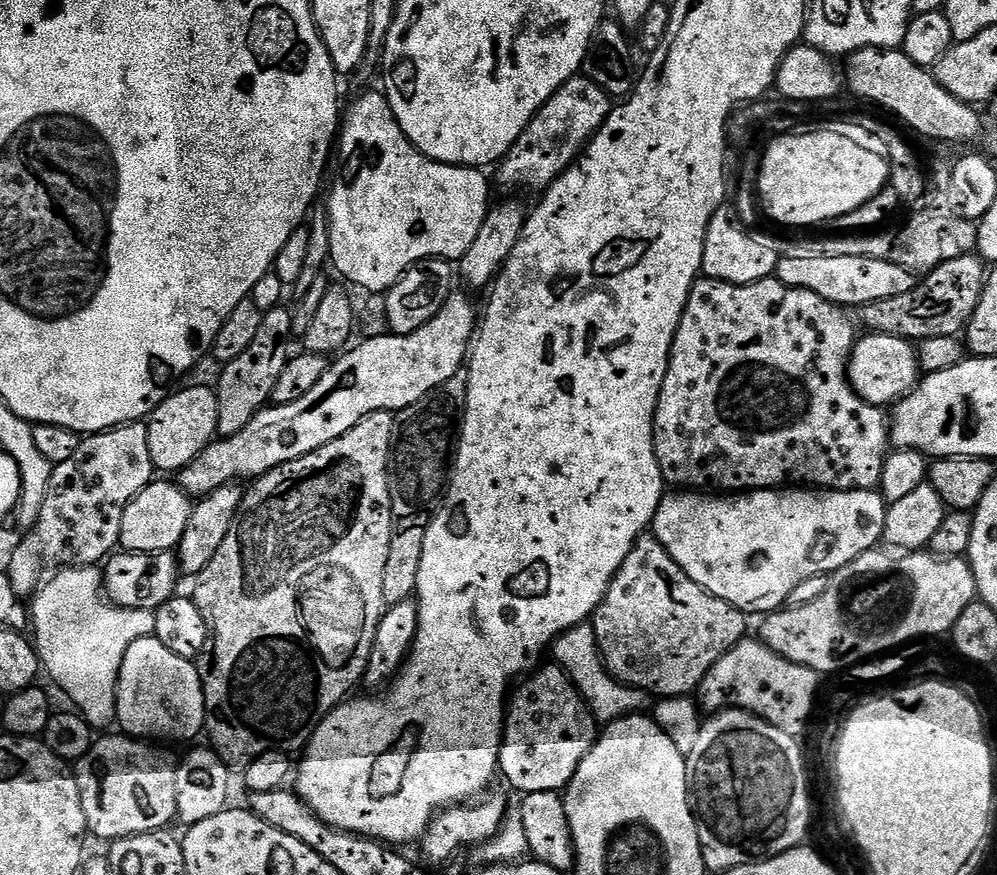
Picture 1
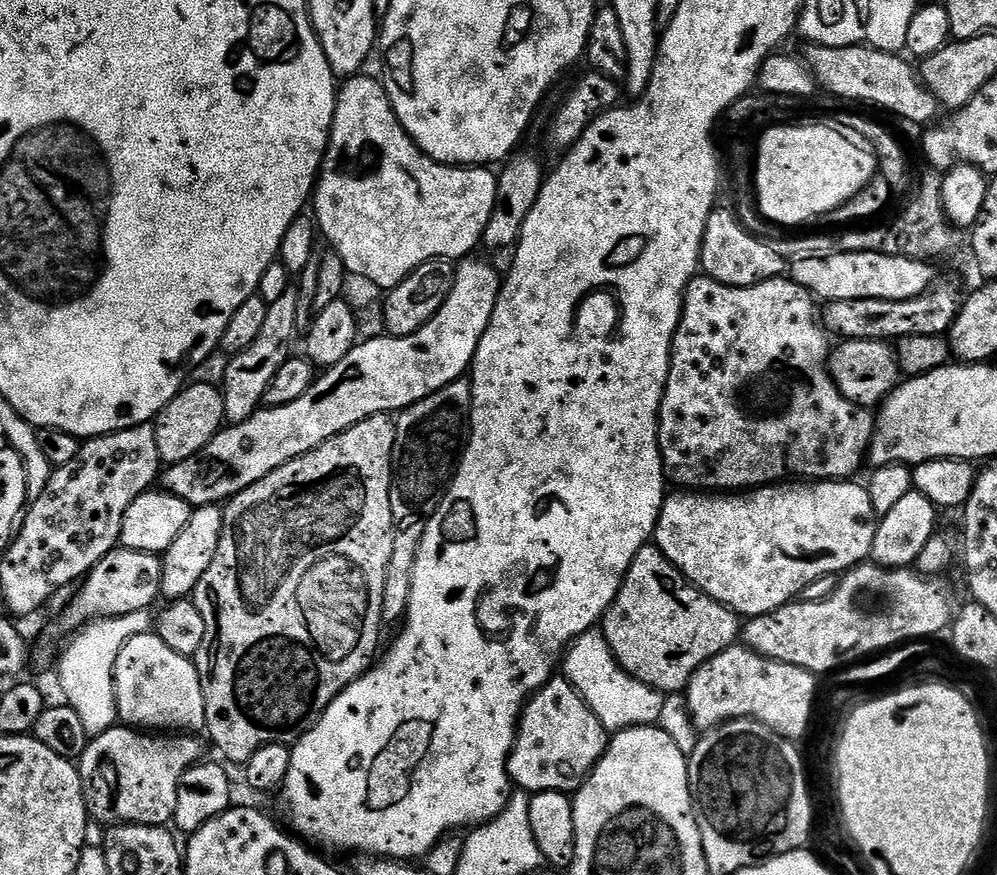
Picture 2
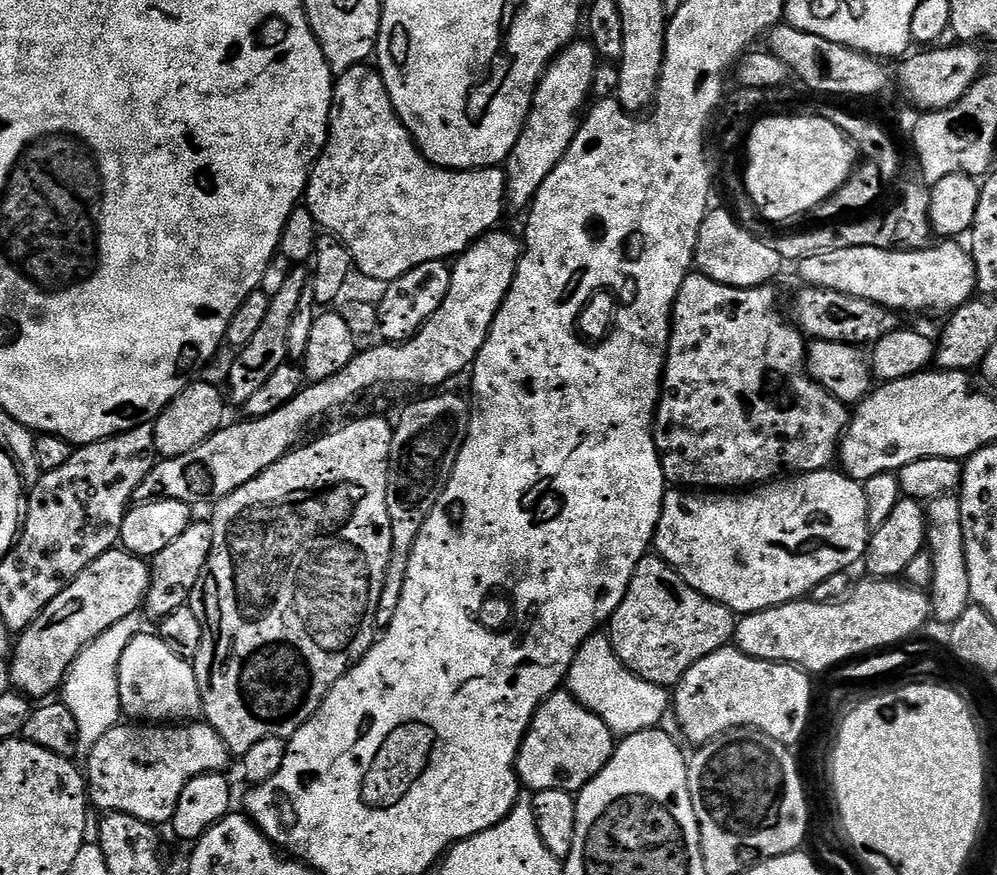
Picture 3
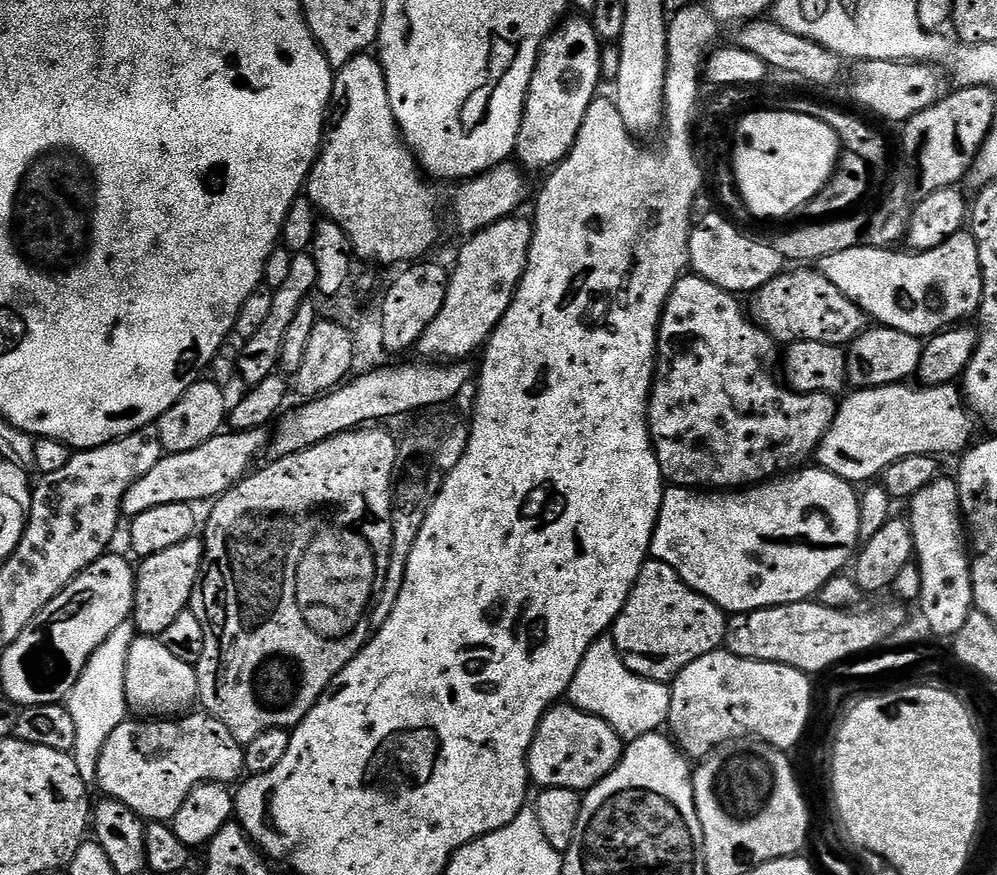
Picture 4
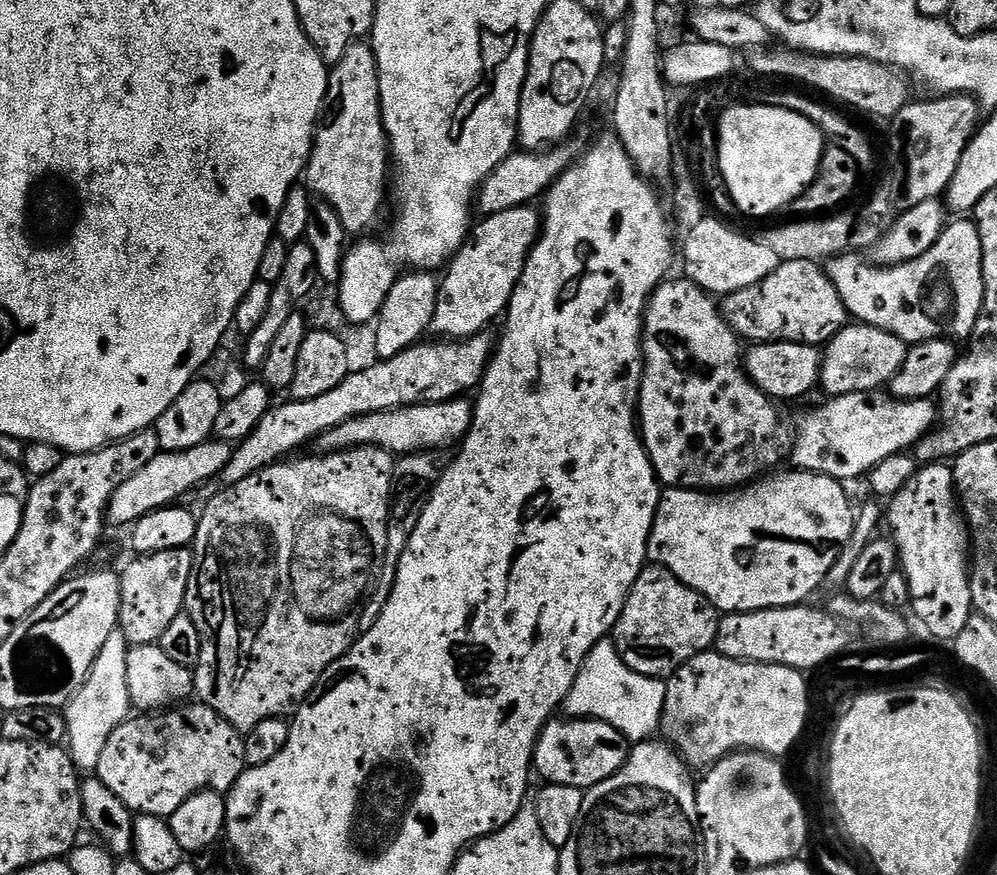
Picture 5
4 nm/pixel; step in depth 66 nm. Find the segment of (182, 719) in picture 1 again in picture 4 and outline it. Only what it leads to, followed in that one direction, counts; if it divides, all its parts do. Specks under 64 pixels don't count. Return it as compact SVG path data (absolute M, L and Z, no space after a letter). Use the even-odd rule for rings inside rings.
M140 636L132 641L124 678L128 710L136 718L176 718L187 713L198 700L195 667L182 662L182 658L174 658L159 638Z

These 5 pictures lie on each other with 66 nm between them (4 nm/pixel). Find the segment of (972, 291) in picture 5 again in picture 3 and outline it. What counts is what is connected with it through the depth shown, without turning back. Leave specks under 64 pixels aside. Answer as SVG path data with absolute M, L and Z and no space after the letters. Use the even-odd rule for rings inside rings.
M960 242L936 243L927 248L911 250L877 248L875 244L854 246L846 250L830 250L805 256L799 261L798 268L805 285L829 288L847 296L864 298L875 304L882 304L897 314L951 314L973 299L978 288L976 267L971 251L965 245L963 248Z

